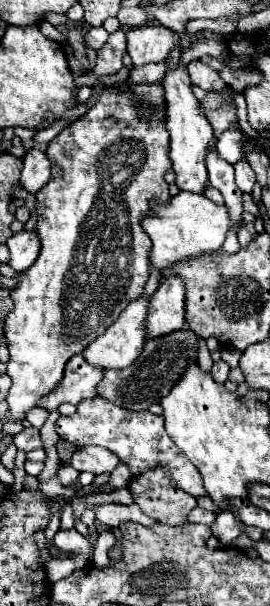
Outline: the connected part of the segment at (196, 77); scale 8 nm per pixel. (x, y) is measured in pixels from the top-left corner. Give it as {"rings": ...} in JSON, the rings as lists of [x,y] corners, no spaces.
{"rings":[[[192,60],[188,64],[188,74],[190,74],[190,80],[202,90],[224,90],[228,86],[214,68],[210,68],[200,60]]]}

